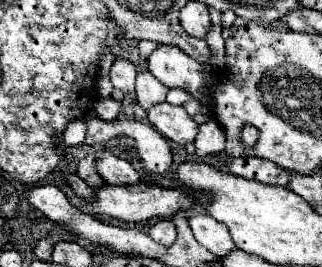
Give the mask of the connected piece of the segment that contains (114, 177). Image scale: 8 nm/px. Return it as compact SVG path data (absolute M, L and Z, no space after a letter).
M96 152L96 168L104 182L112 186L134 186L140 184L140 174L124 158L118 158L110 152Z

